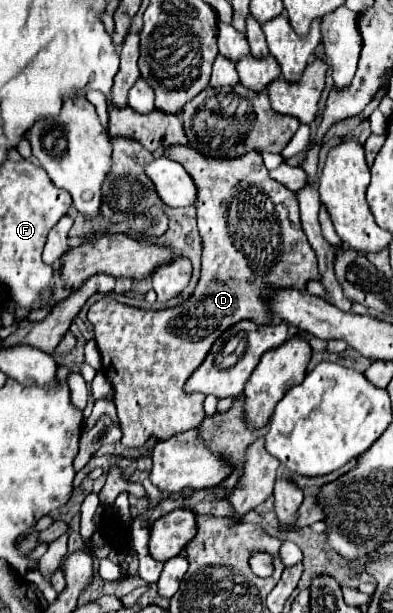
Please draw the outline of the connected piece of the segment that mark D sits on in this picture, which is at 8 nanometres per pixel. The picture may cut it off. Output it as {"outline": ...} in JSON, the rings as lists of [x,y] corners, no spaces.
{"outline":[[[174,146],[172,150],[166,150],[164,156],[182,164],[198,190],[198,232],[204,244],[198,286],[186,302],[166,310],[140,310],[124,306],[114,298],[102,298],[88,310],[88,320],[94,326],[94,340],[102,356],[102,372],[114,388],[114,404],[118,408],[118,420],[124,432],[122,444],[128,448],[140,448],[152,436],[156,440],[168,440],[174,434],[198,428],[206,416],[202,400],[188,400],[184,384],[196,366],[204,362],[216,338],[220,338],[224,330],[240,320],[252,320],[254,324],[262,326],[272,324],[272,312],[266,302],[268,292],[284,288],[304,290],[310,280],[322,280],[316,254],[308,246],[300,226],[296,194],[268,178],[268,170],[260,154],[248,152],[240,158],[208,158],[190,146]]]}

